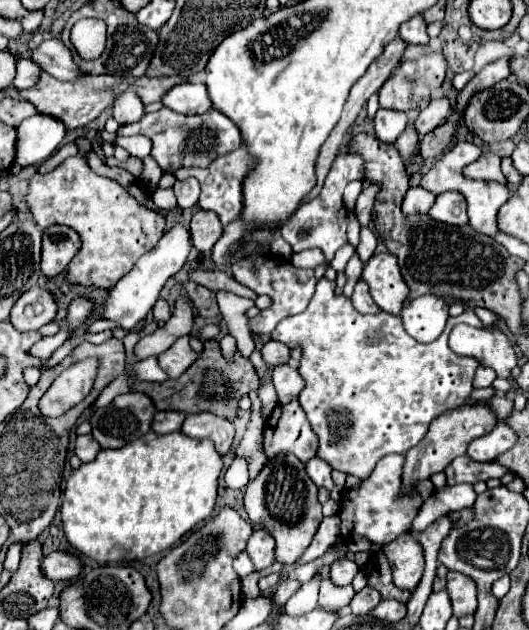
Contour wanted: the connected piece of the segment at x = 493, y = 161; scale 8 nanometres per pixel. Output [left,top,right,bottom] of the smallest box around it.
[463,152,507,184]

